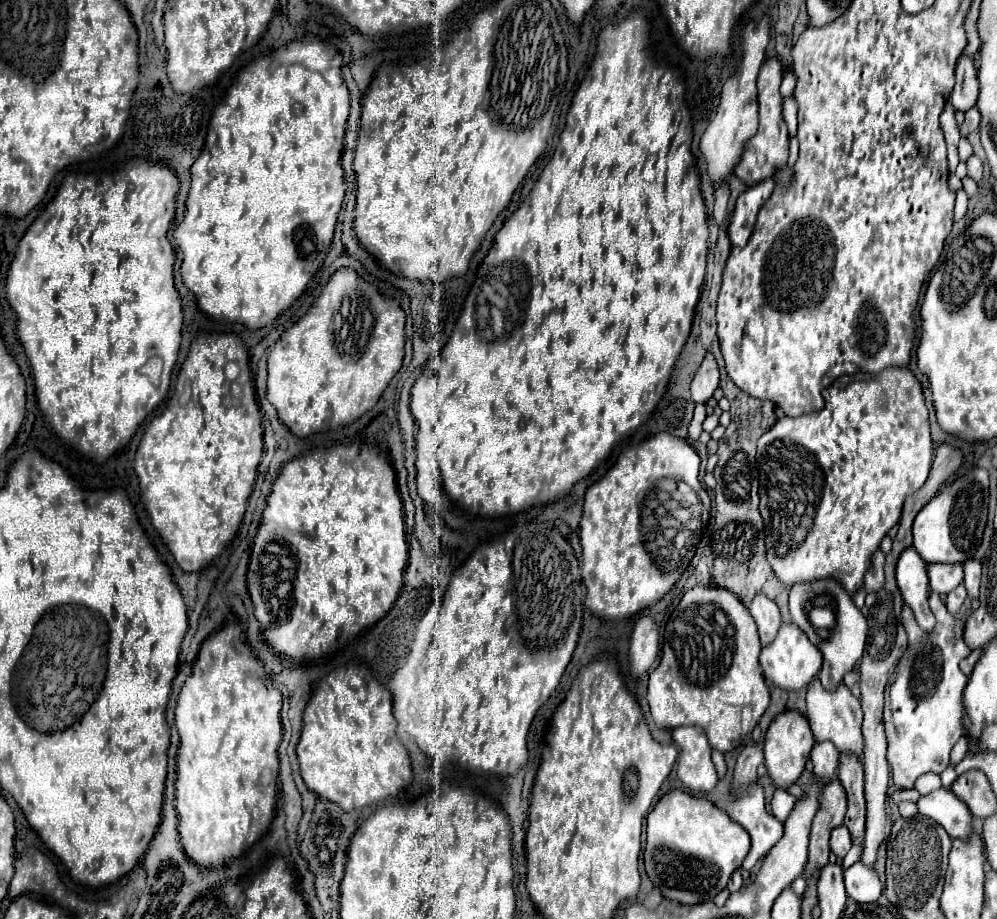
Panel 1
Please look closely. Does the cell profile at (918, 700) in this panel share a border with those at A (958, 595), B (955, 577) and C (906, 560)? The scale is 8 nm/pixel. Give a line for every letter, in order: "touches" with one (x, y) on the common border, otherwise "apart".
A: touches (949, 611)
B: touches (937, 594)
C: touches (930, 611)

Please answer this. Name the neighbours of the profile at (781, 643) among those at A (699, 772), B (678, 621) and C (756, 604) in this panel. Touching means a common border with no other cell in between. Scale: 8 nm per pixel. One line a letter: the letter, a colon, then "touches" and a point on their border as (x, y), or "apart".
A: apart
B: touches (761, 667)
C: touches (774, 636)

